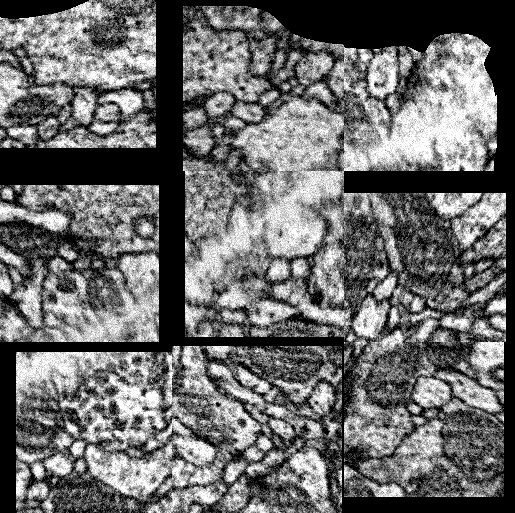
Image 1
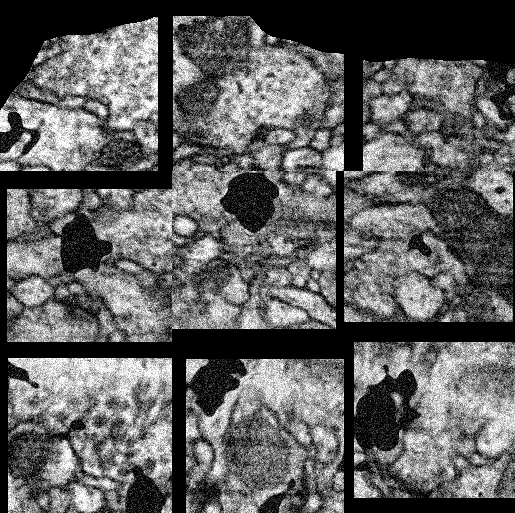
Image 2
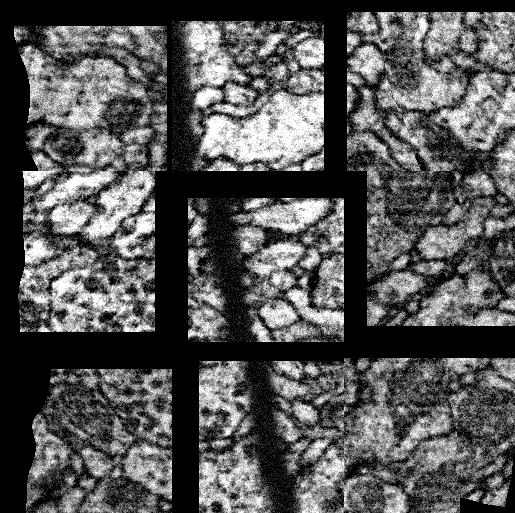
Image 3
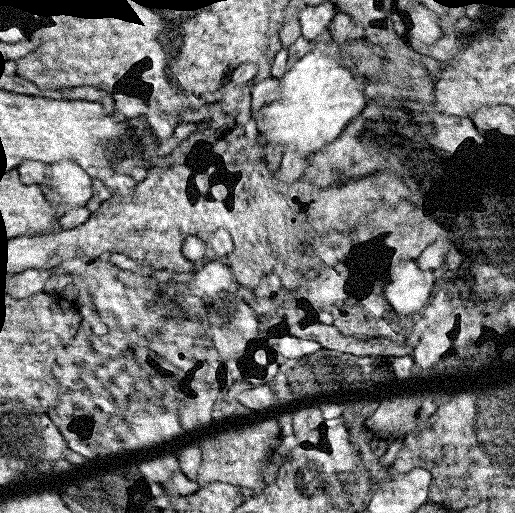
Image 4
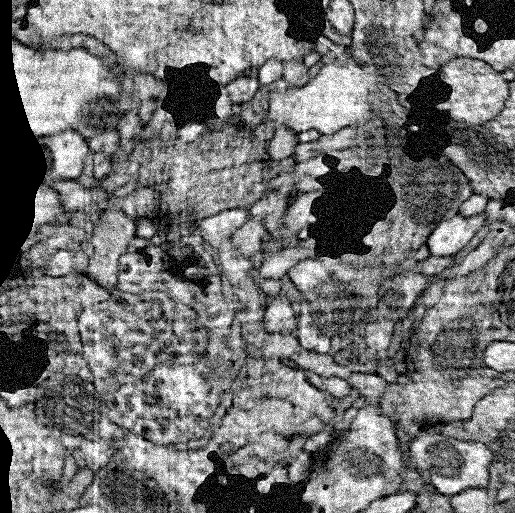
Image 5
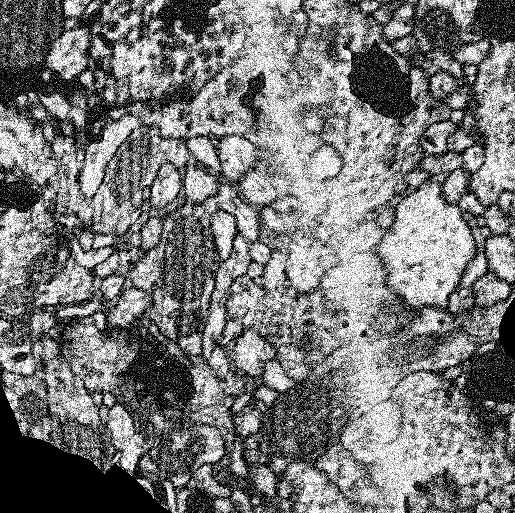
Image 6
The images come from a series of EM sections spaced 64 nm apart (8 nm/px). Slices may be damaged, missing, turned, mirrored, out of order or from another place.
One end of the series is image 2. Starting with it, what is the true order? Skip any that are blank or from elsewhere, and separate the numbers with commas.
2, 4, 6, 1, 5, 3

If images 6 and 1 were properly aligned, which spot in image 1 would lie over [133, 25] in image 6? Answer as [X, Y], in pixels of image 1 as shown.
[96, 406]

